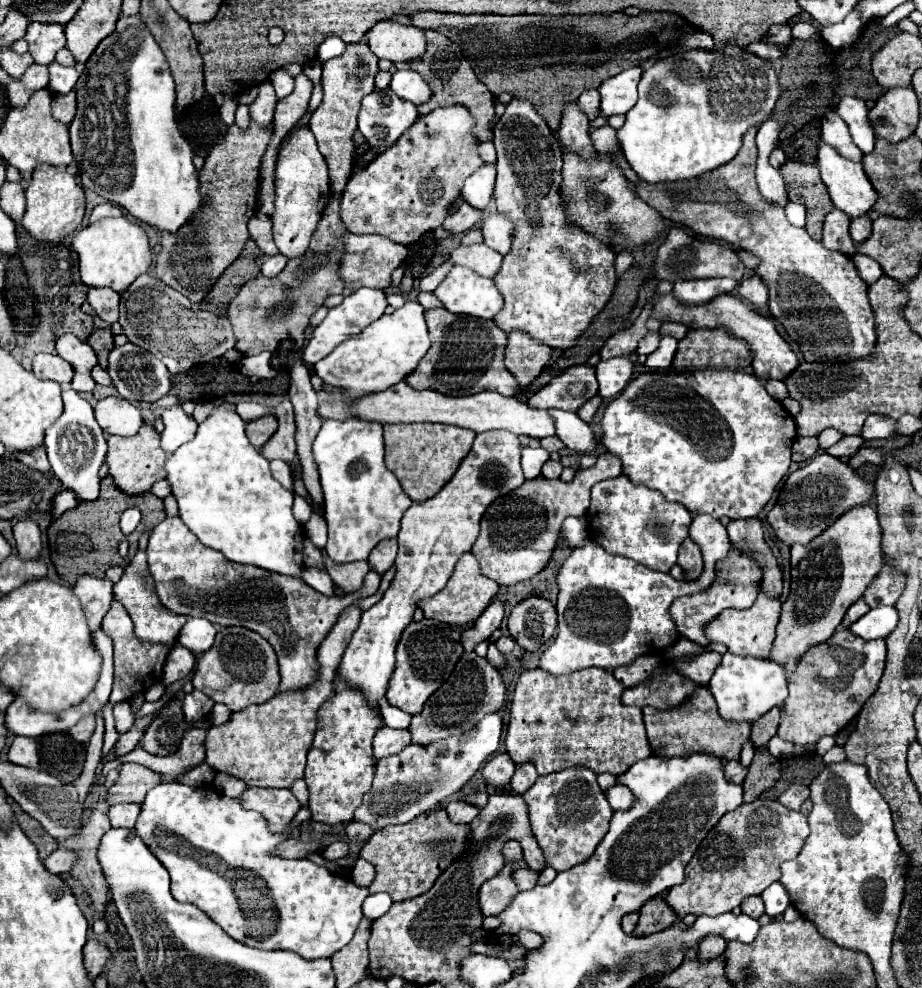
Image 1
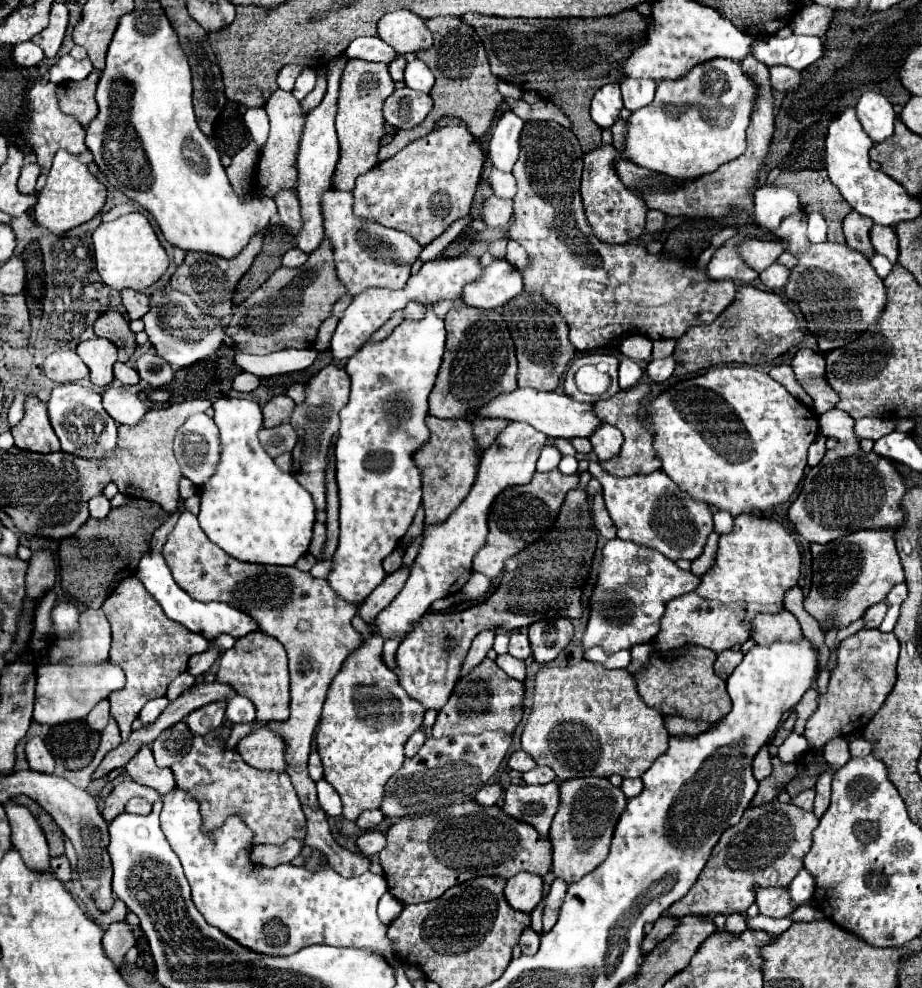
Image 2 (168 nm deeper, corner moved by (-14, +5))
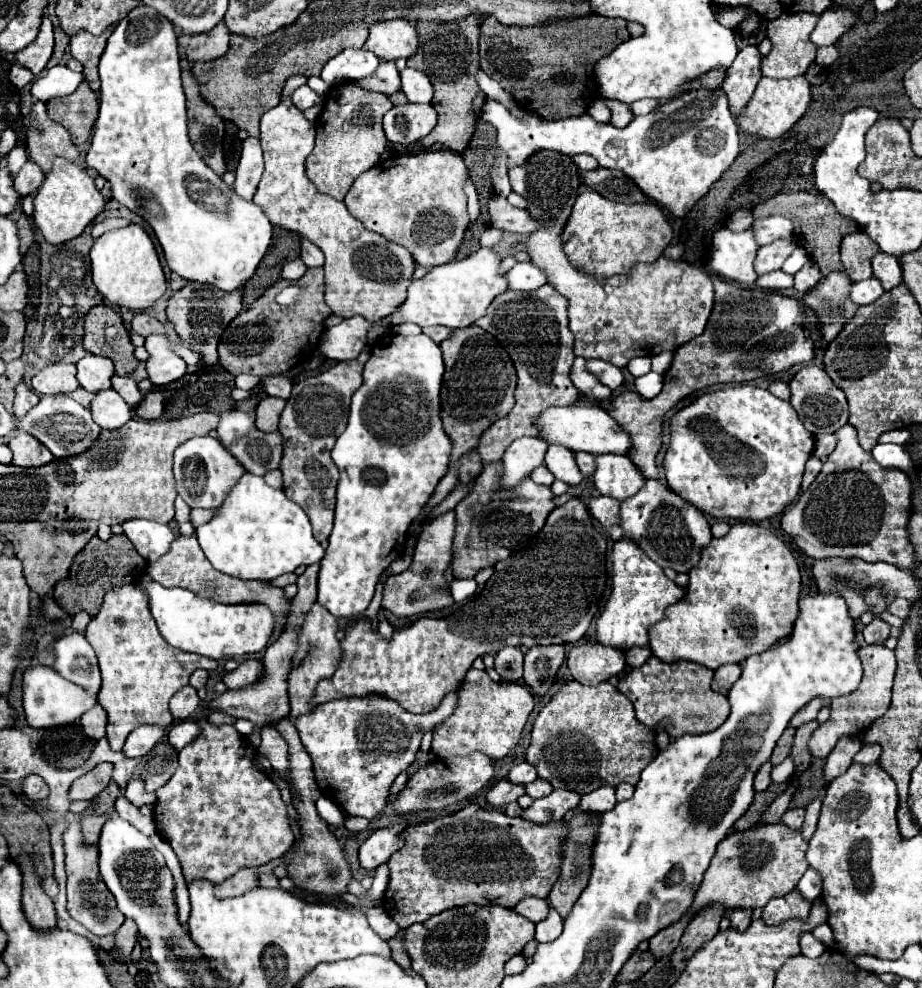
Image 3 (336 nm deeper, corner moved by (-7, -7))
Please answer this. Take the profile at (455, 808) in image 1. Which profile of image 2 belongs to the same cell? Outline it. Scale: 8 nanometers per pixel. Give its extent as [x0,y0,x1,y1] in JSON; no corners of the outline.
[474,783,502,807]

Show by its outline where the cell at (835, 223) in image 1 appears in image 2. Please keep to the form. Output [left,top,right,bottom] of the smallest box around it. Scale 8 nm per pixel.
[844,211,874,259]

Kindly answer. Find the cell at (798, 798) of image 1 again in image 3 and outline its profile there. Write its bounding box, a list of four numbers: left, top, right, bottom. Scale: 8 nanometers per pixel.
[783,809,805,829]

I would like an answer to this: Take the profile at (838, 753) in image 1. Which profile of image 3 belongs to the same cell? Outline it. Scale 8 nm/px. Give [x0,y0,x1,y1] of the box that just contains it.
[853,745,881,763]

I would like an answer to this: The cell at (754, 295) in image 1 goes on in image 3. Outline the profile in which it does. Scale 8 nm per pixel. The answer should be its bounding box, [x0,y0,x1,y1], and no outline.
[755,271,793,291]

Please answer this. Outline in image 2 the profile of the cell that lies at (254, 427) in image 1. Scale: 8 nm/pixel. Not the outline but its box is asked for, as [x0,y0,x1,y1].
[262,395,296,427]

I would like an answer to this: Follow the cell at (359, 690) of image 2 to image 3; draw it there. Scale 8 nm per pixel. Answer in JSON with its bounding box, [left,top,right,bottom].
[295,689,459,819]

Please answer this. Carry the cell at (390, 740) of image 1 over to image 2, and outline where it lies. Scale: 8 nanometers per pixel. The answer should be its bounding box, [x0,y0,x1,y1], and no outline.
[404,731,426,757]

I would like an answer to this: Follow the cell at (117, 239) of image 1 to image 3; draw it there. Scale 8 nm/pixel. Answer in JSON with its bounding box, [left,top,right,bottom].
[91,225,167,309]

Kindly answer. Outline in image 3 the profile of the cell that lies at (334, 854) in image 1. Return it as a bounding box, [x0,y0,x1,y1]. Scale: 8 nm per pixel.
[359,825,405,871]

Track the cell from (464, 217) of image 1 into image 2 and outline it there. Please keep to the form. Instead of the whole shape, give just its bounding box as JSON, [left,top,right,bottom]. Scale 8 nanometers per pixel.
[482,195,514,227]

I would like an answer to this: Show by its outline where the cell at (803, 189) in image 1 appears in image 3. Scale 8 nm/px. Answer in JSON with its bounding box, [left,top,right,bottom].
[753,193,859,273]

